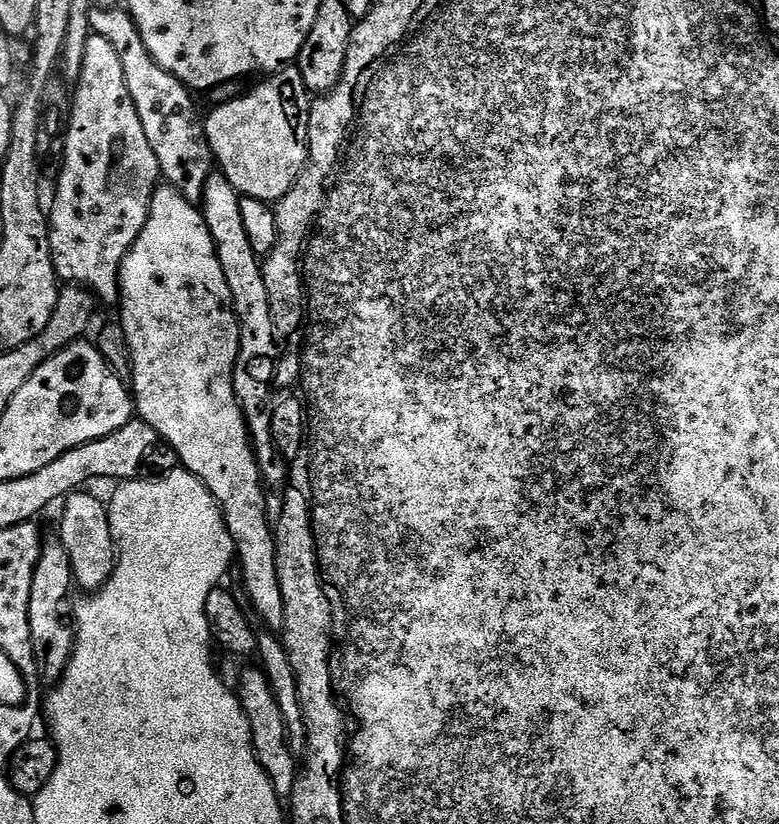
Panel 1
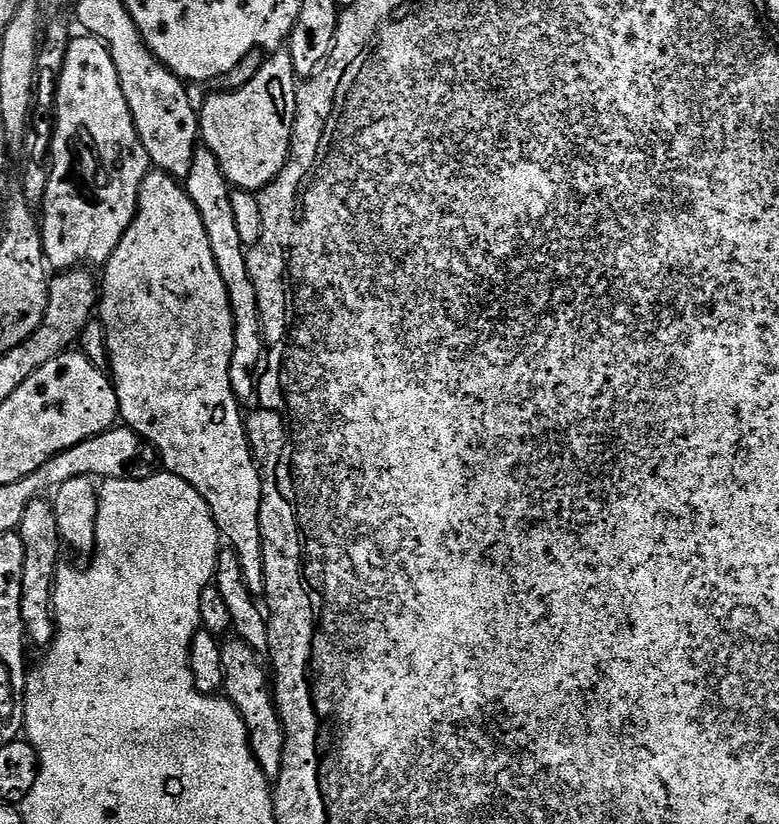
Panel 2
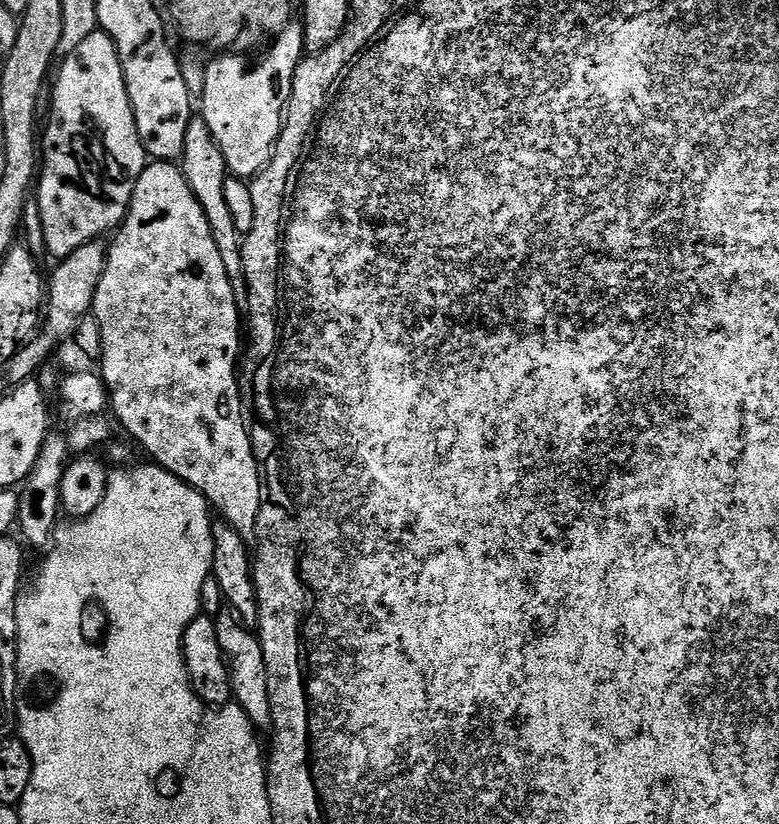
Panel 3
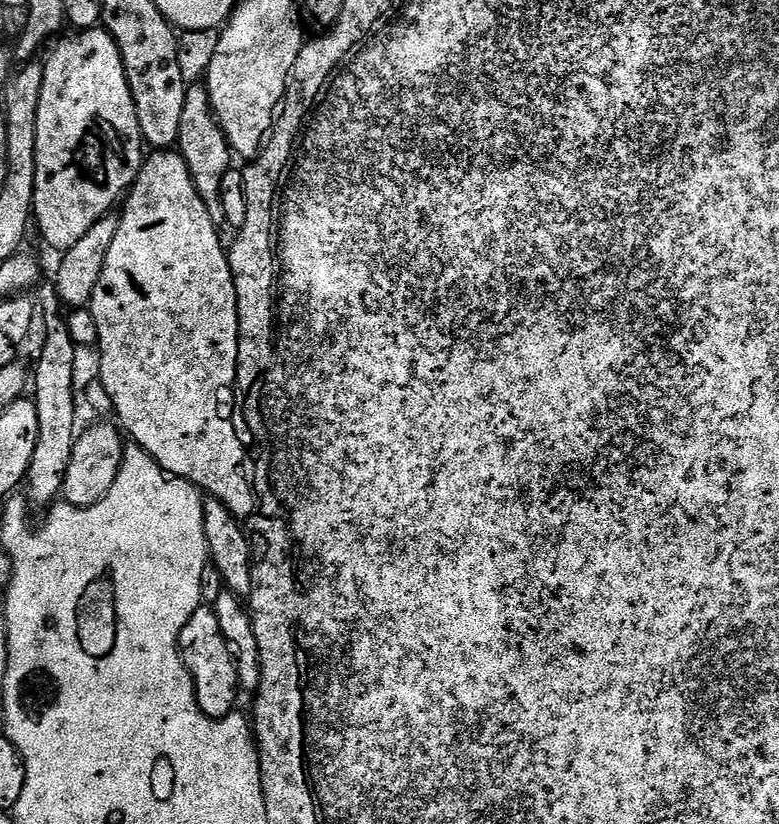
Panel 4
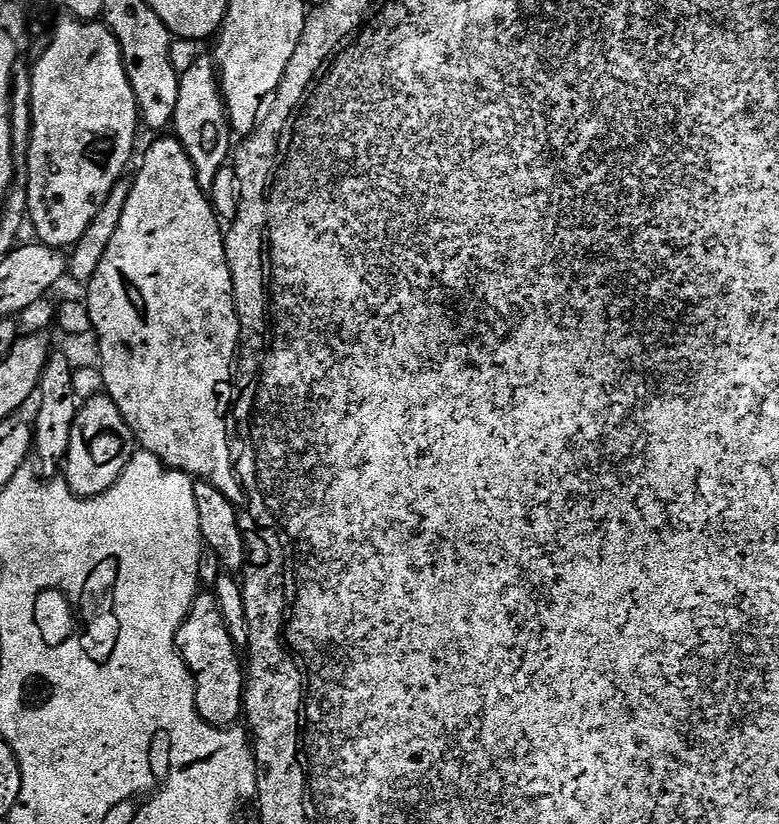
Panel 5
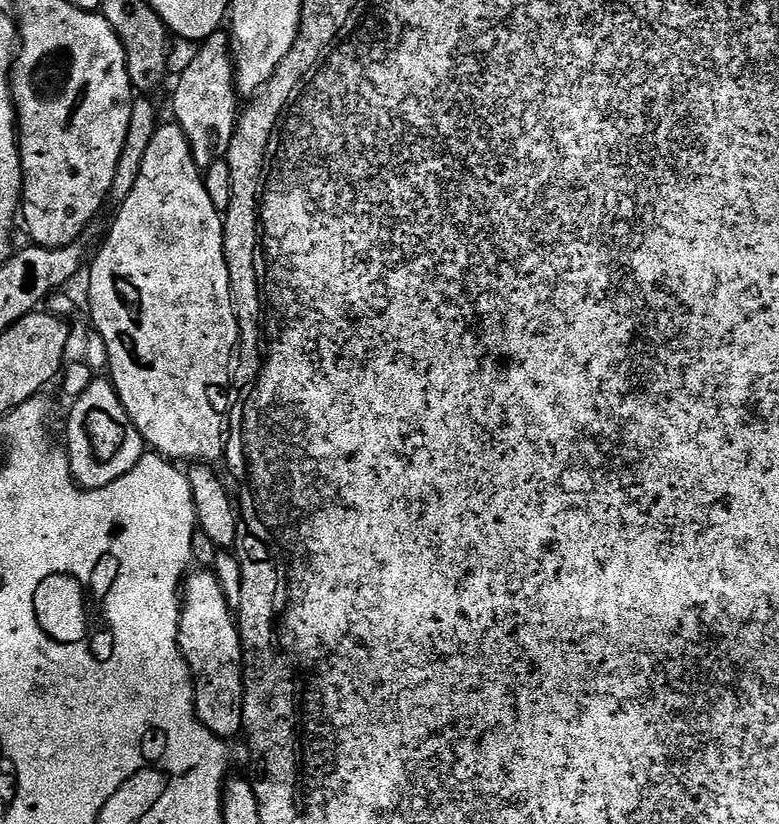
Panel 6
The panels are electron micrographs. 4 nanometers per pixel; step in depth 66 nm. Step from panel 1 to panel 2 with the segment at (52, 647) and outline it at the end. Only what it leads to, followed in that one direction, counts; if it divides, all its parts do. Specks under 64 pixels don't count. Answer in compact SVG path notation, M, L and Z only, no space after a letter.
M48 498L35 500L26 510L26 514L20 523L18 534L24 540L26 546L26 570L23 578L22 614L26 636L40 647L47 649L58 635L58 625L54 619L54 589L58 584L58 573L61 571L60 527L53 501Z

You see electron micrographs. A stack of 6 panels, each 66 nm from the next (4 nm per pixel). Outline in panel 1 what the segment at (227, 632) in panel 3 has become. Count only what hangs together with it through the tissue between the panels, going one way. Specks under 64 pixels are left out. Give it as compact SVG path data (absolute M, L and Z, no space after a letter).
M253 666L241 674L238 695L242 710L250 722L254 754L258 758L262 770L266 770L277 796L291 797L298 775L298 760L292 747L288 744L286 722L282 718L282 710L278 710L278 698L274 698L274 690L270 690L270 682L266 678L263 668Z

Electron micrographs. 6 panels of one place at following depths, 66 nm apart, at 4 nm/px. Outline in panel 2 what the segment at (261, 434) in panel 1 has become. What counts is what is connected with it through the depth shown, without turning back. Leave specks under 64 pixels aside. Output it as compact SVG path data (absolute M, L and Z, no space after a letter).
M197 151L196 161L189 174L186 187L194 206L202 214L202 222L206 226L206 234L210 238L210 246L214 250L214 258L218 262L218 270L228 287L232 313L236 319L236 349L232 355L232 386L237 397L244 398L254 388L254 373L261 367L262 357L266 352L264 325L260 322L260 306L256 297L256 286L248 268L248 252L238 234L234 208L231 205L233 189L224 171L220 169L218 158L210 151Z

